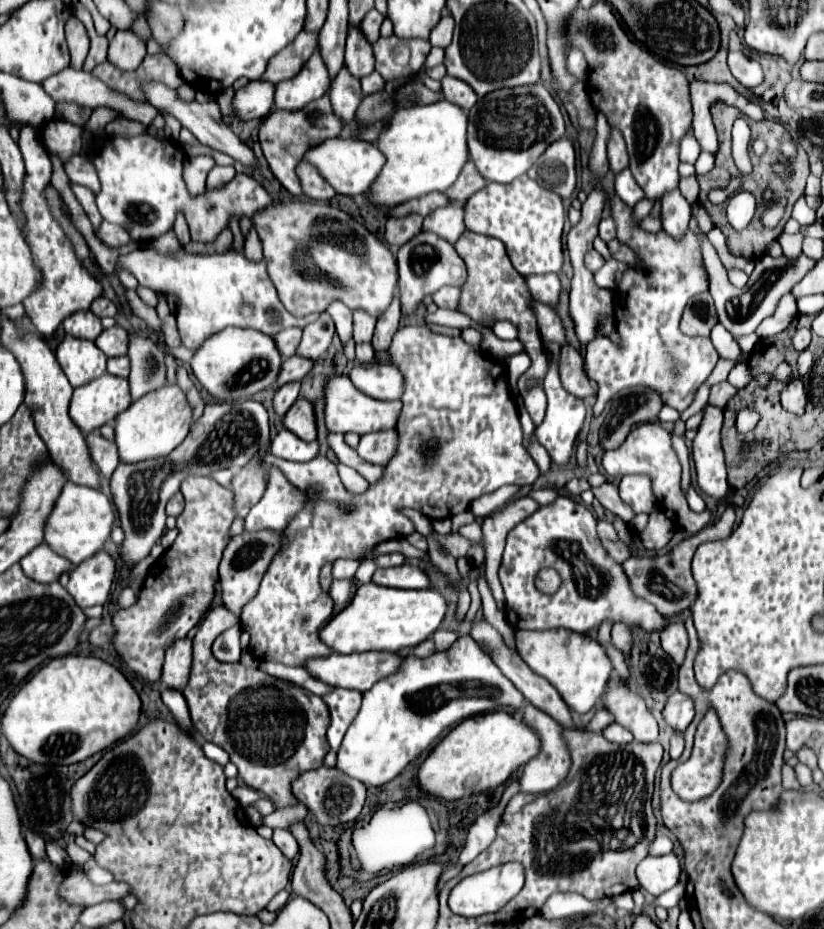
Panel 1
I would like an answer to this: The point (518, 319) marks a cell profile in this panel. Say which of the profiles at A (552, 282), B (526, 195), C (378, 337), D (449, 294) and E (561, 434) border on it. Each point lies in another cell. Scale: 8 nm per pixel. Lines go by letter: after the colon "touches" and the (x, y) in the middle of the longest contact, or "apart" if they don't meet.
A: touches (527, 288)
B: touches (504, 247)
C: apart
D: touches (459, 299)
E: touches (542, 386)

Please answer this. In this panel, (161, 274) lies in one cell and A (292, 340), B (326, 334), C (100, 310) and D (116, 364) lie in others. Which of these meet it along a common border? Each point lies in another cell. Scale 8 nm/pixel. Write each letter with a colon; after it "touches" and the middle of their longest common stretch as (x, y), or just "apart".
A: touches (287, 328)
B: touches (311, 321)
C: apart
D: apart

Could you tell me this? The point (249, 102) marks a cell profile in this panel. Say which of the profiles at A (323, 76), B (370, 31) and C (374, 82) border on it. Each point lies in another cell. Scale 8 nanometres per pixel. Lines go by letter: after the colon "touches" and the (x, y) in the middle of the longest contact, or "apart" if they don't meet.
A: touches (273, 96)
B: apart
C: apart

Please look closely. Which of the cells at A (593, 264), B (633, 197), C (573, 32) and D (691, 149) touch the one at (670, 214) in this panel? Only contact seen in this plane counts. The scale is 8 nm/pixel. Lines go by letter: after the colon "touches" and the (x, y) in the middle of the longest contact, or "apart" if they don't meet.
A: apart
B: apart
C: touches (667, 191)
D: apart

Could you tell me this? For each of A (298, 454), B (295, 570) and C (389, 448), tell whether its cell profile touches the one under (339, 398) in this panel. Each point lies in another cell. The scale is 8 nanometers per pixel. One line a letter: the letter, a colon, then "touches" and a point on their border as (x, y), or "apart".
A: apart
B: touches (399, 413)
C: touches (378, 430)

